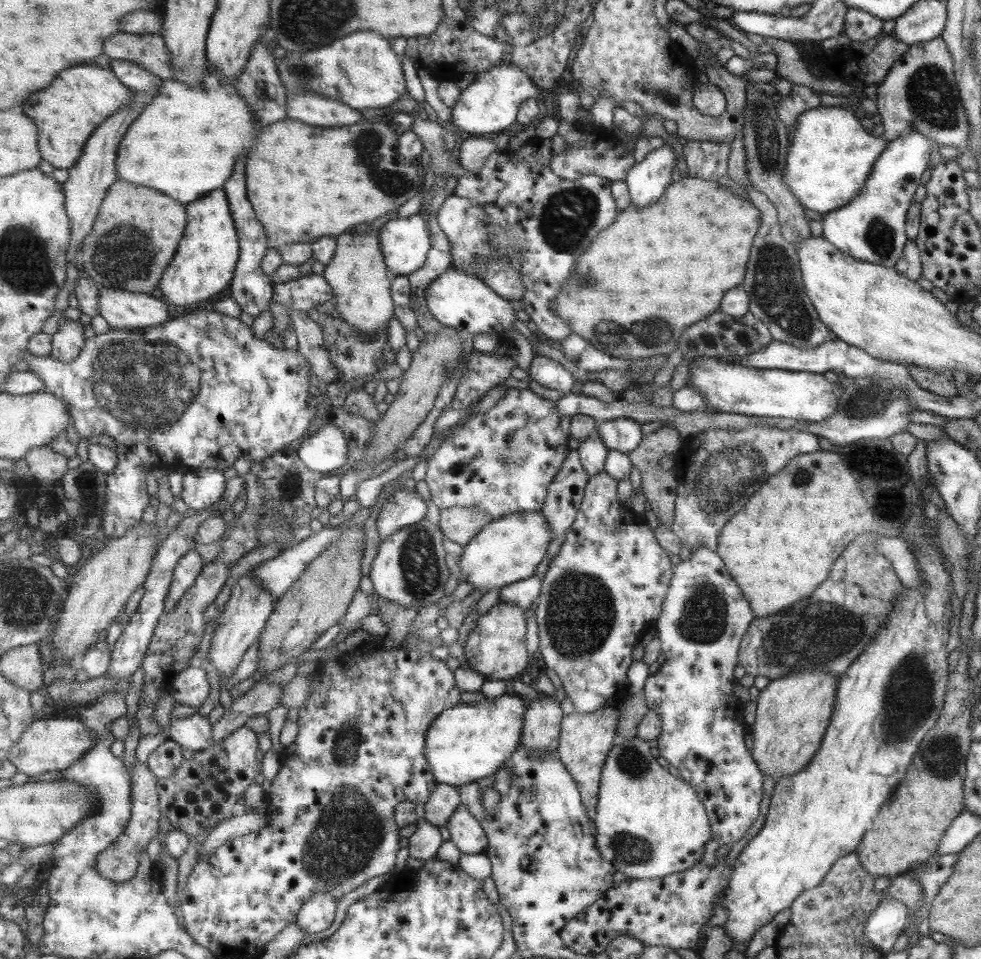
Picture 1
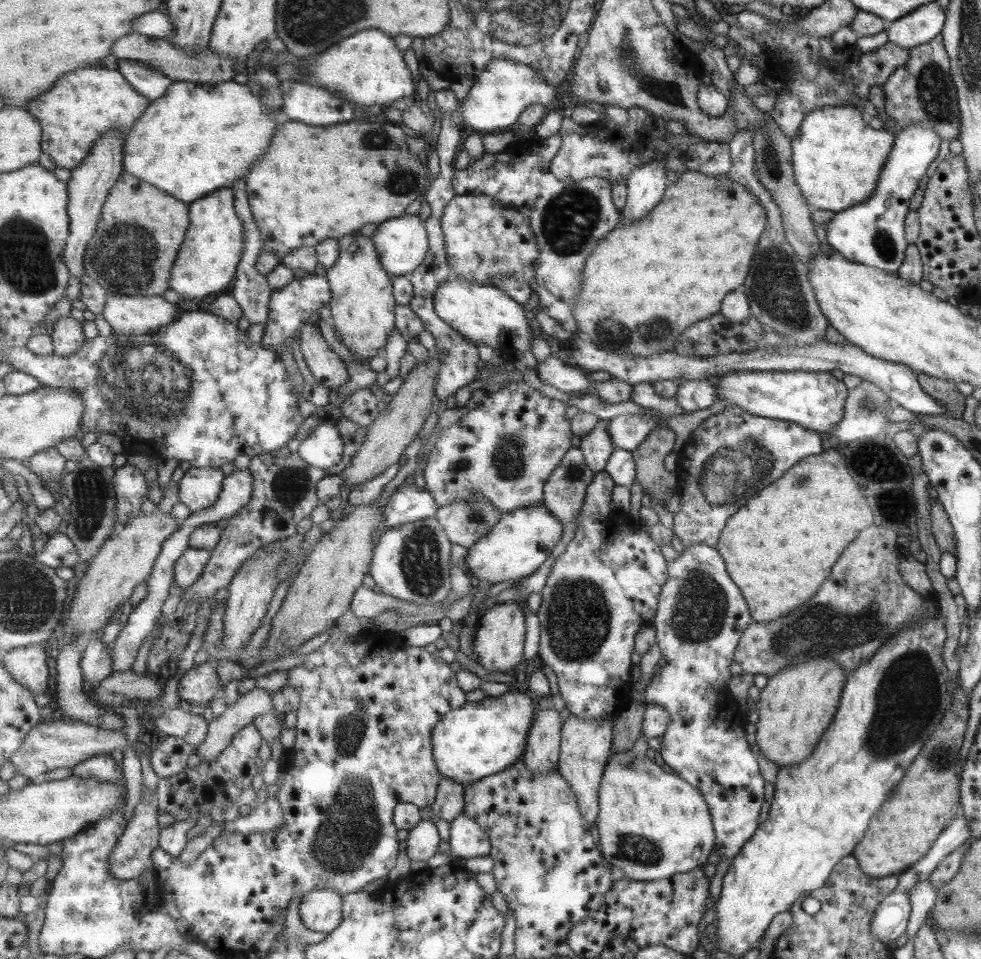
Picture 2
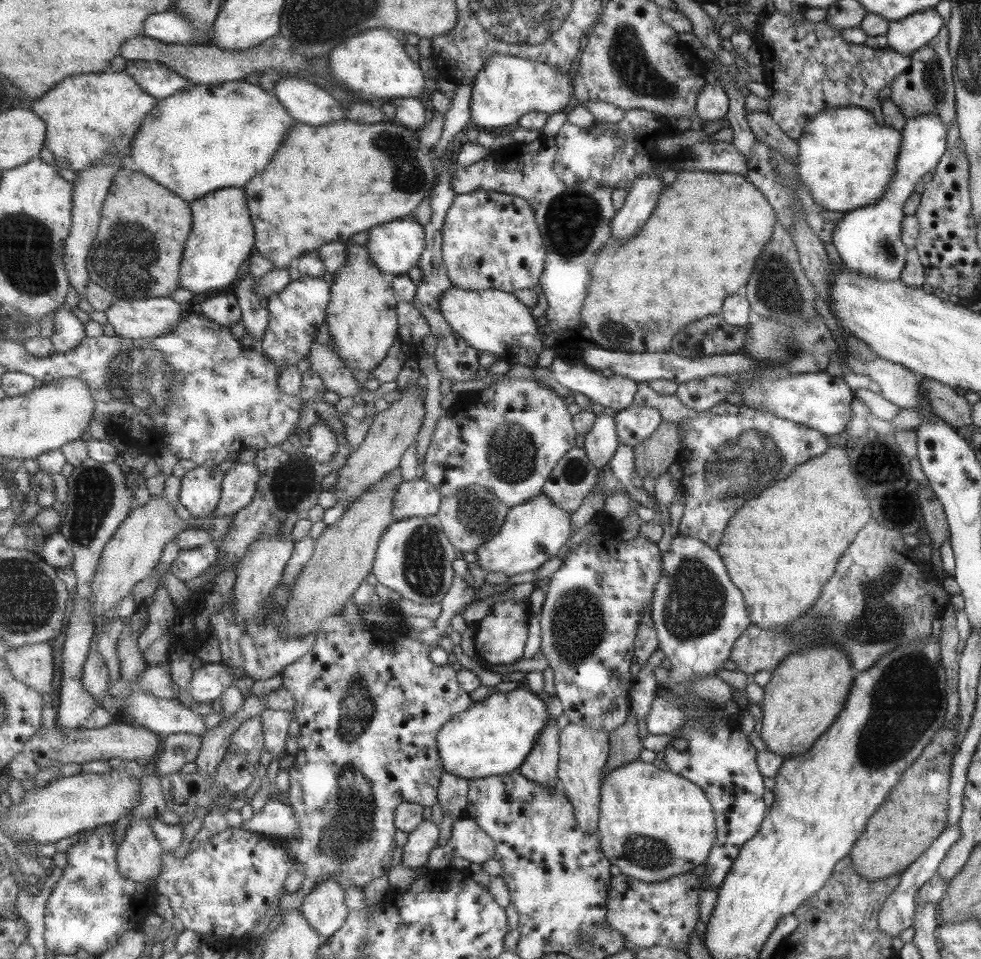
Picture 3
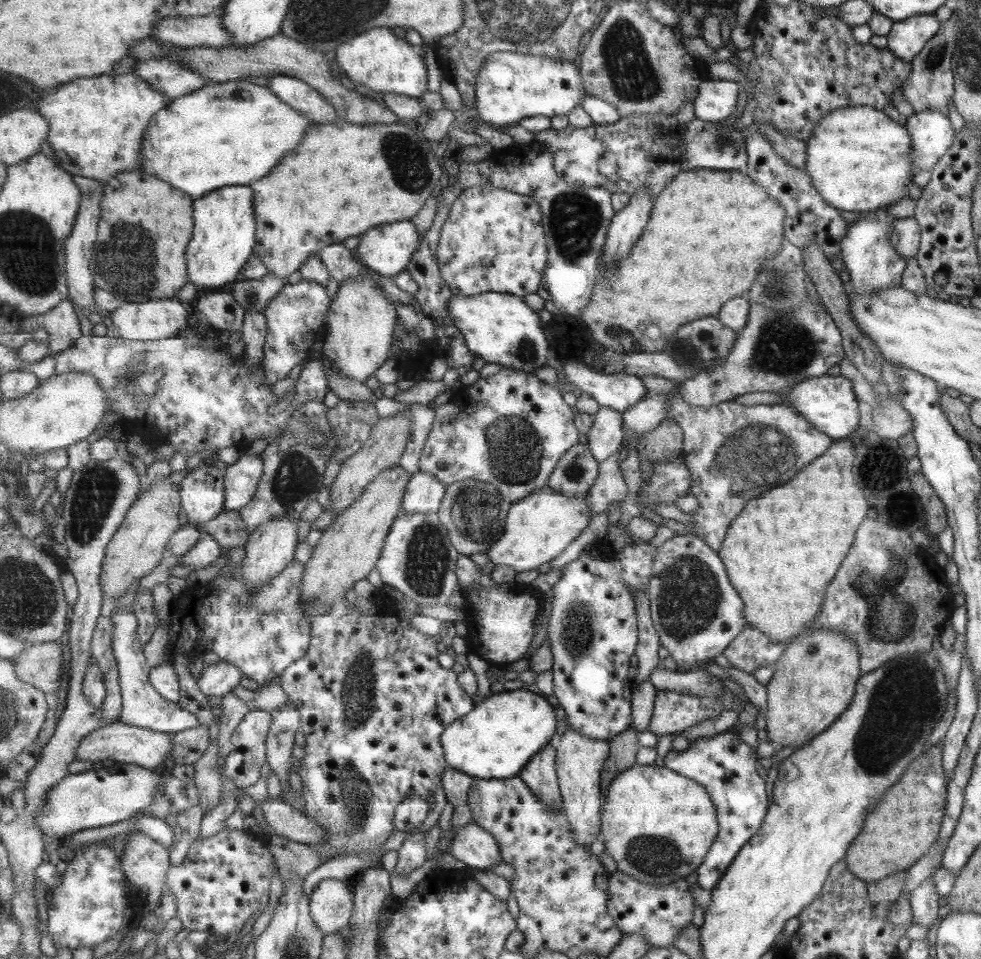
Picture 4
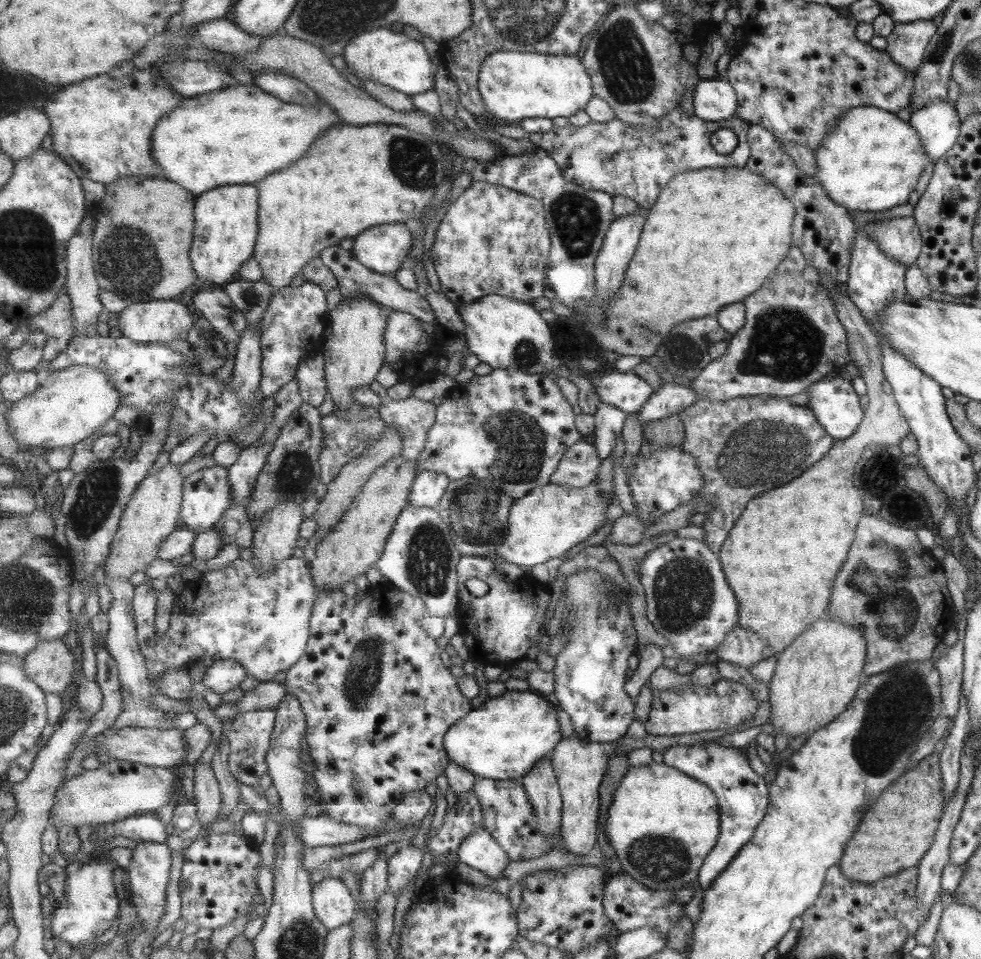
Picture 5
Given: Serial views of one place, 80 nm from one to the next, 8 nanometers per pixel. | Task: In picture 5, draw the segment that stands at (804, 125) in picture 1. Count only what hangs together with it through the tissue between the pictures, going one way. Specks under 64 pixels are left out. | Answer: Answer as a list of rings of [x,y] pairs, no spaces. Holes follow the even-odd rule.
[[[853,107],[819,145],[813,151],[817,163],[814,177],[833,202],[851,212],[879,212],[907,203],[909,192],[929,164],[912,124],[879,107]]]

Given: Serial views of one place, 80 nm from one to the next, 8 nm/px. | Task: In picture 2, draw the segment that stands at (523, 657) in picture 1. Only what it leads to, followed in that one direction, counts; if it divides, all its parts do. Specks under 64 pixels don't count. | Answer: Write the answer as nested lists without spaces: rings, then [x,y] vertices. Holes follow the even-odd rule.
[[[516,602],[494,604],[479,618],[473,643],[472,659],[491,672],[509,674],[525,662],[525,614]]]

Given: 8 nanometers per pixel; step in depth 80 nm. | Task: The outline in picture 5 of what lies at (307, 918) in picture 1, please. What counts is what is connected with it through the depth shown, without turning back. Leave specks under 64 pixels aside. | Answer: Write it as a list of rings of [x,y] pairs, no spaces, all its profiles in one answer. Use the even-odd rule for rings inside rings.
[[[327,877],[314,886],[313,892],[317,918],[320,918],[327,930],[345,926],[356,917],[358,902],[352,890],[341,879]]]

